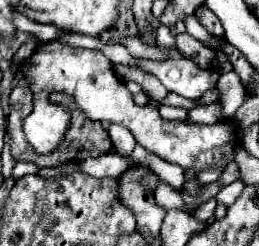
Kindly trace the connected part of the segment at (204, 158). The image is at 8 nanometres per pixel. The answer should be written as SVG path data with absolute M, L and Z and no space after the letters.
M58 40L44 42L36 52L18 64L18 72L30 82L34 100L44 100L52 92L64 92L74 98L76 106L90 118L98 122L112 122L126 126L138 144L148 152L158 154L162 160L176 164L184 170L202 170L220 160L234 160L236 138L232 134L232 122L222 120L212 126L204 124L186 124L186 122L168 122L158 114L158 108L146 104L136 106L134 96L126 90L124 82L114 74L112 62L98 50L72 48Z

